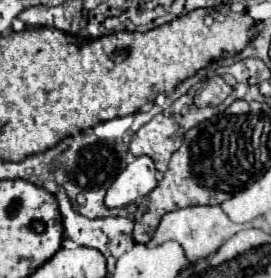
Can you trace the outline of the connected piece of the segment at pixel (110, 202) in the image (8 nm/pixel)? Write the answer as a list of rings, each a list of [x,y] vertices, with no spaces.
[[[138,156],[124,168],[124,172],[108,188],[104,204],[106,208],[124,208],[128,204],[138,202],[148,192],[152,192],[154,186],[156,178],[152,158]]]

